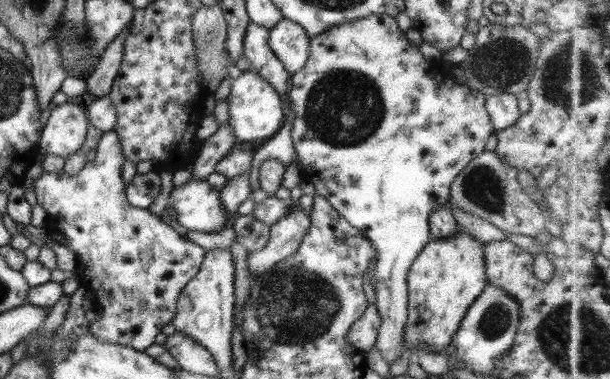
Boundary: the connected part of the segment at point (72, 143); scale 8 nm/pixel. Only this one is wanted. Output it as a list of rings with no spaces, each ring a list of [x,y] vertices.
[[[65,102],[53,106],[46,124],[42,126],[37,149],[44,155],[55,155],[63,160],[80,151],[85,140],[88,119],[75,104]]]

